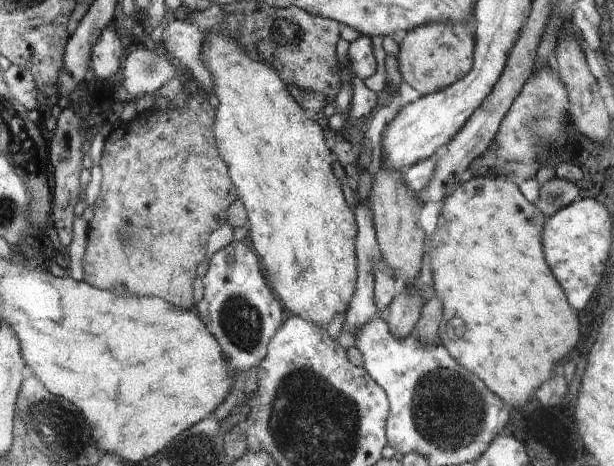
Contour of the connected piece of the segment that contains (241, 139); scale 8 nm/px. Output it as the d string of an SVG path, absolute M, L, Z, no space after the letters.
M219 30L204 32L204 35L205 43L201 49L202 56L204 56L202 61L213 77L214 93L211 93L211 95L214 99L220 101L220 117L216 117L214 123L215 139L218 142L219 154L228 163L231 179L236 187L240 187L239 197L248 210L247 240L252 242L252 247L256 248L256 255L263 259L265 273L268 274L269 282L272 283L272 289L283 300L284 307L287 307L290 313L294 313L294 316L311 321L314 325L326 329L328 323L336 315L346 313L348 303L351 303L354 299L352 293L355 293L354 285L357 285L358 279L358 259L357 253L354 253L354 239L358 239L358 227L357 223L354 223L354 213L350 211L350 207L344 201L340 181L332 173L332 163L337 160L337 157L334 157L332 151L326 147L324 135L322 135L322 129L318 127L318 122L308 123L306 121L300 103L292 97L274 68L264 63L262 59L256 60L254 56L248 55L236 40L222 35Z

